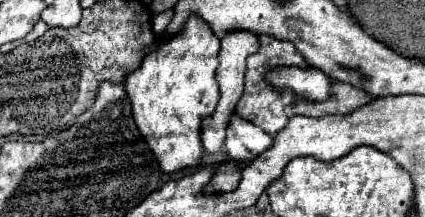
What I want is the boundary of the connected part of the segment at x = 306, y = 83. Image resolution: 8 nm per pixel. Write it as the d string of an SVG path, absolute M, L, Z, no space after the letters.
M276 68L268 72L268 82L278 90L290 88L294 94L308 100L326 100L330 96L332 80L320 68Z

